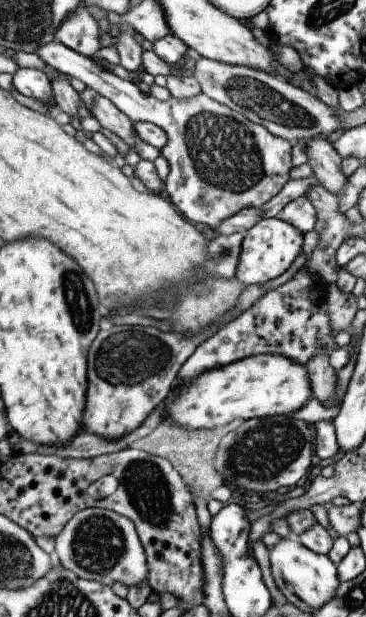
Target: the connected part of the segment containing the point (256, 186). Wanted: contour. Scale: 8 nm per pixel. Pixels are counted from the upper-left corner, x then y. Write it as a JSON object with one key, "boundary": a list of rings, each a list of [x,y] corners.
{"boundary":[[[55,39],[46,45],[37,47],[35,53],[46,65],[52,66],[60,73],[80,79],[87,87],[97,91],[100,96],[112,101],[132,122],[150,122],[166,132],[167,142],[160,153],[168,162],[169,174],[165,179],[163,189],[166,190],[170,201],[179,209],[179,212],[192,223],[204,223],[213,229],[217,228],[218,224],[238,214],[244,208],[260,208],[262,204],[269,202],[277,193],[280,193],[280,190],[289,182],[289,171],[293,167],[292,143],[272,135],[264,126],[210,99],[204,92],[201,91],[191,98],[176,99],[172,96],[162,101],[154,98],[150,93],[142,92],[136,80],[130,82],[102,69],[92,58],[80,55]]]}

